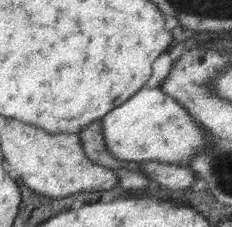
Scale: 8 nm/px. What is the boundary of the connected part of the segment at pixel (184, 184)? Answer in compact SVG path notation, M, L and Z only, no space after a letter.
M141 161L139 172L173 191L189 188L197 177L189 166L159 161Z

